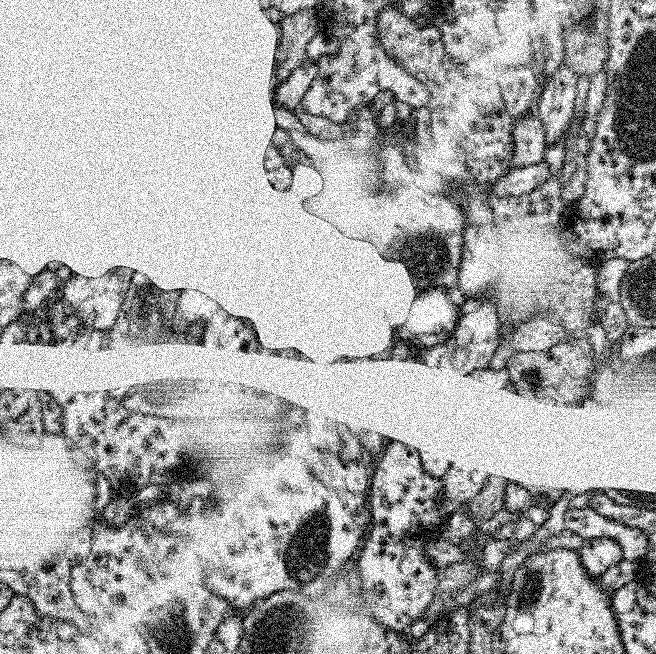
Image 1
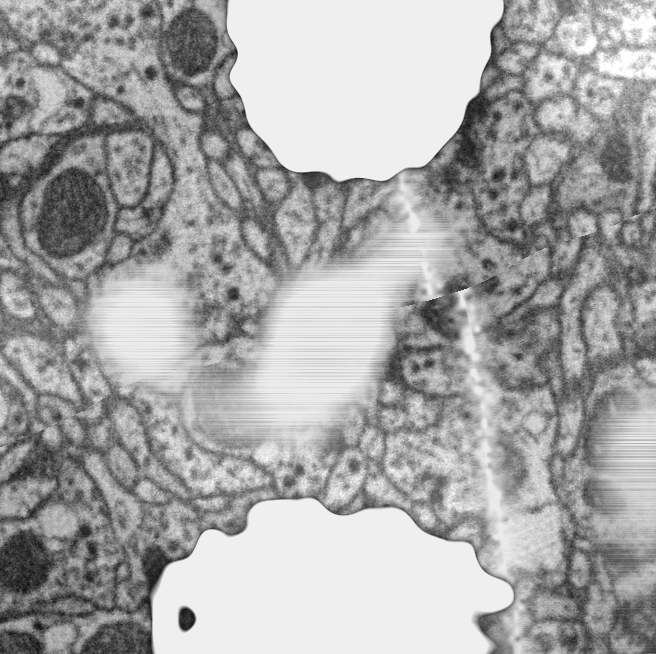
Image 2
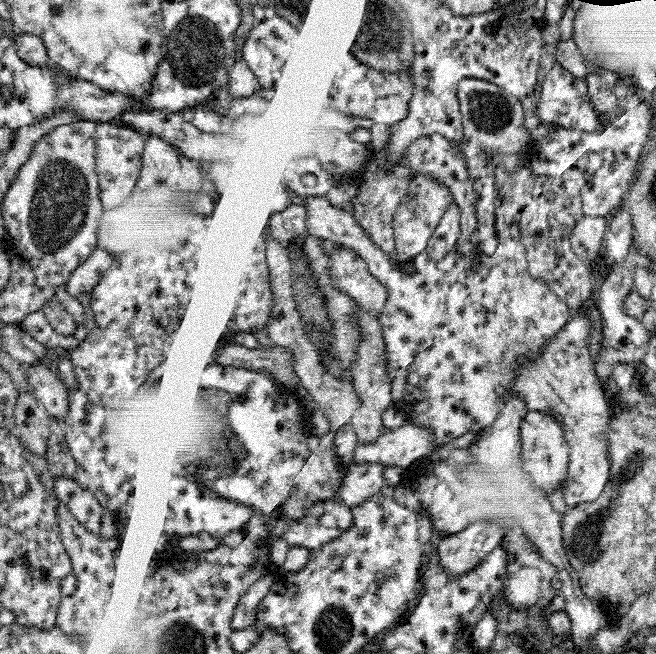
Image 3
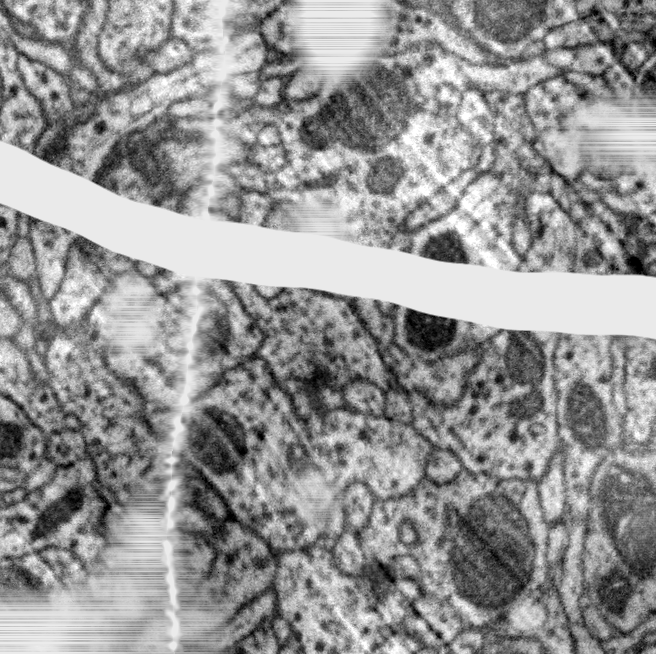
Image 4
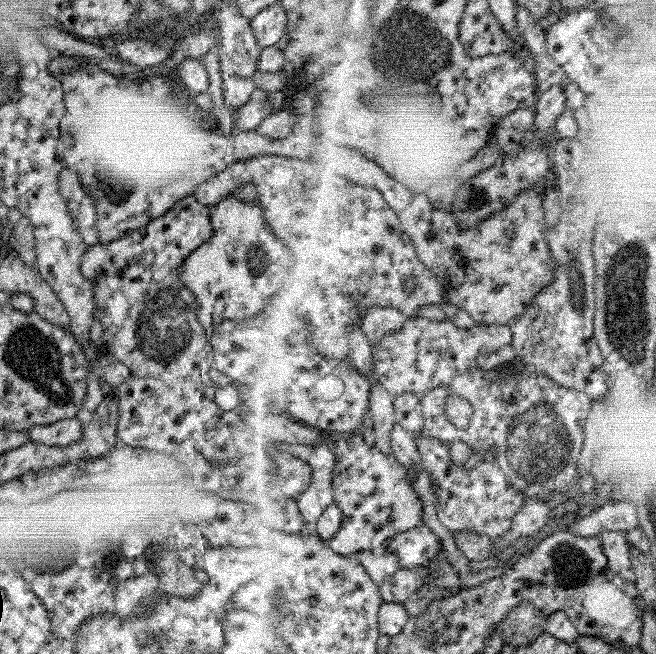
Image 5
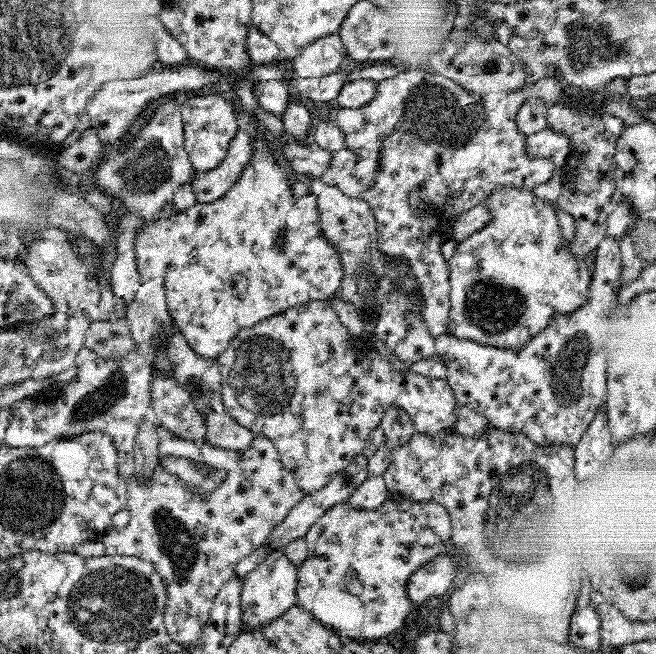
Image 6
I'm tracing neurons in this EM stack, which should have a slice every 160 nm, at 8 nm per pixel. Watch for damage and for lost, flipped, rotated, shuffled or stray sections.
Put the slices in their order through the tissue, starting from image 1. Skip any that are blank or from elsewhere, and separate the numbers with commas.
1, 3, 2, 6, 4, 5

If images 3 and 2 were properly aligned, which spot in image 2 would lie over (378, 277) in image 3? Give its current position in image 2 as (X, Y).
(344, 239)

